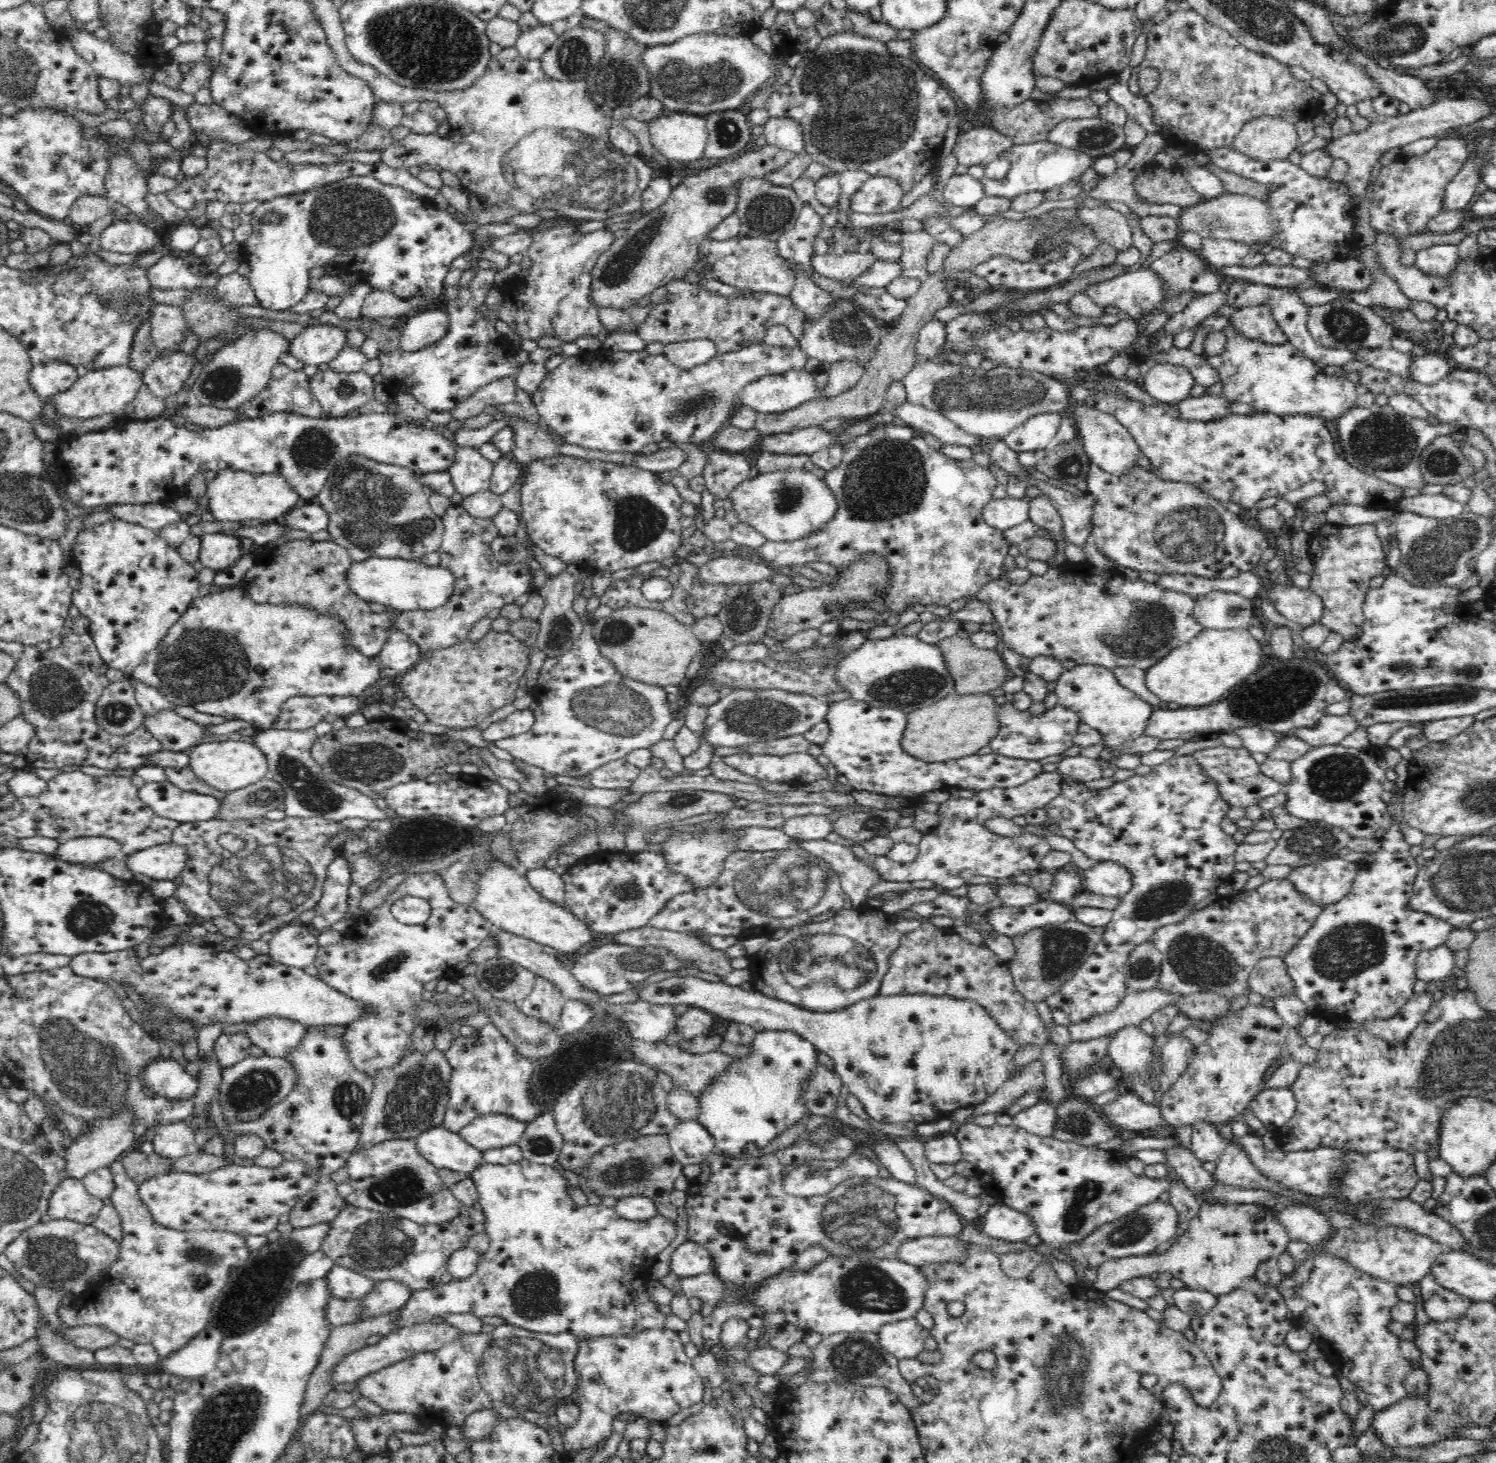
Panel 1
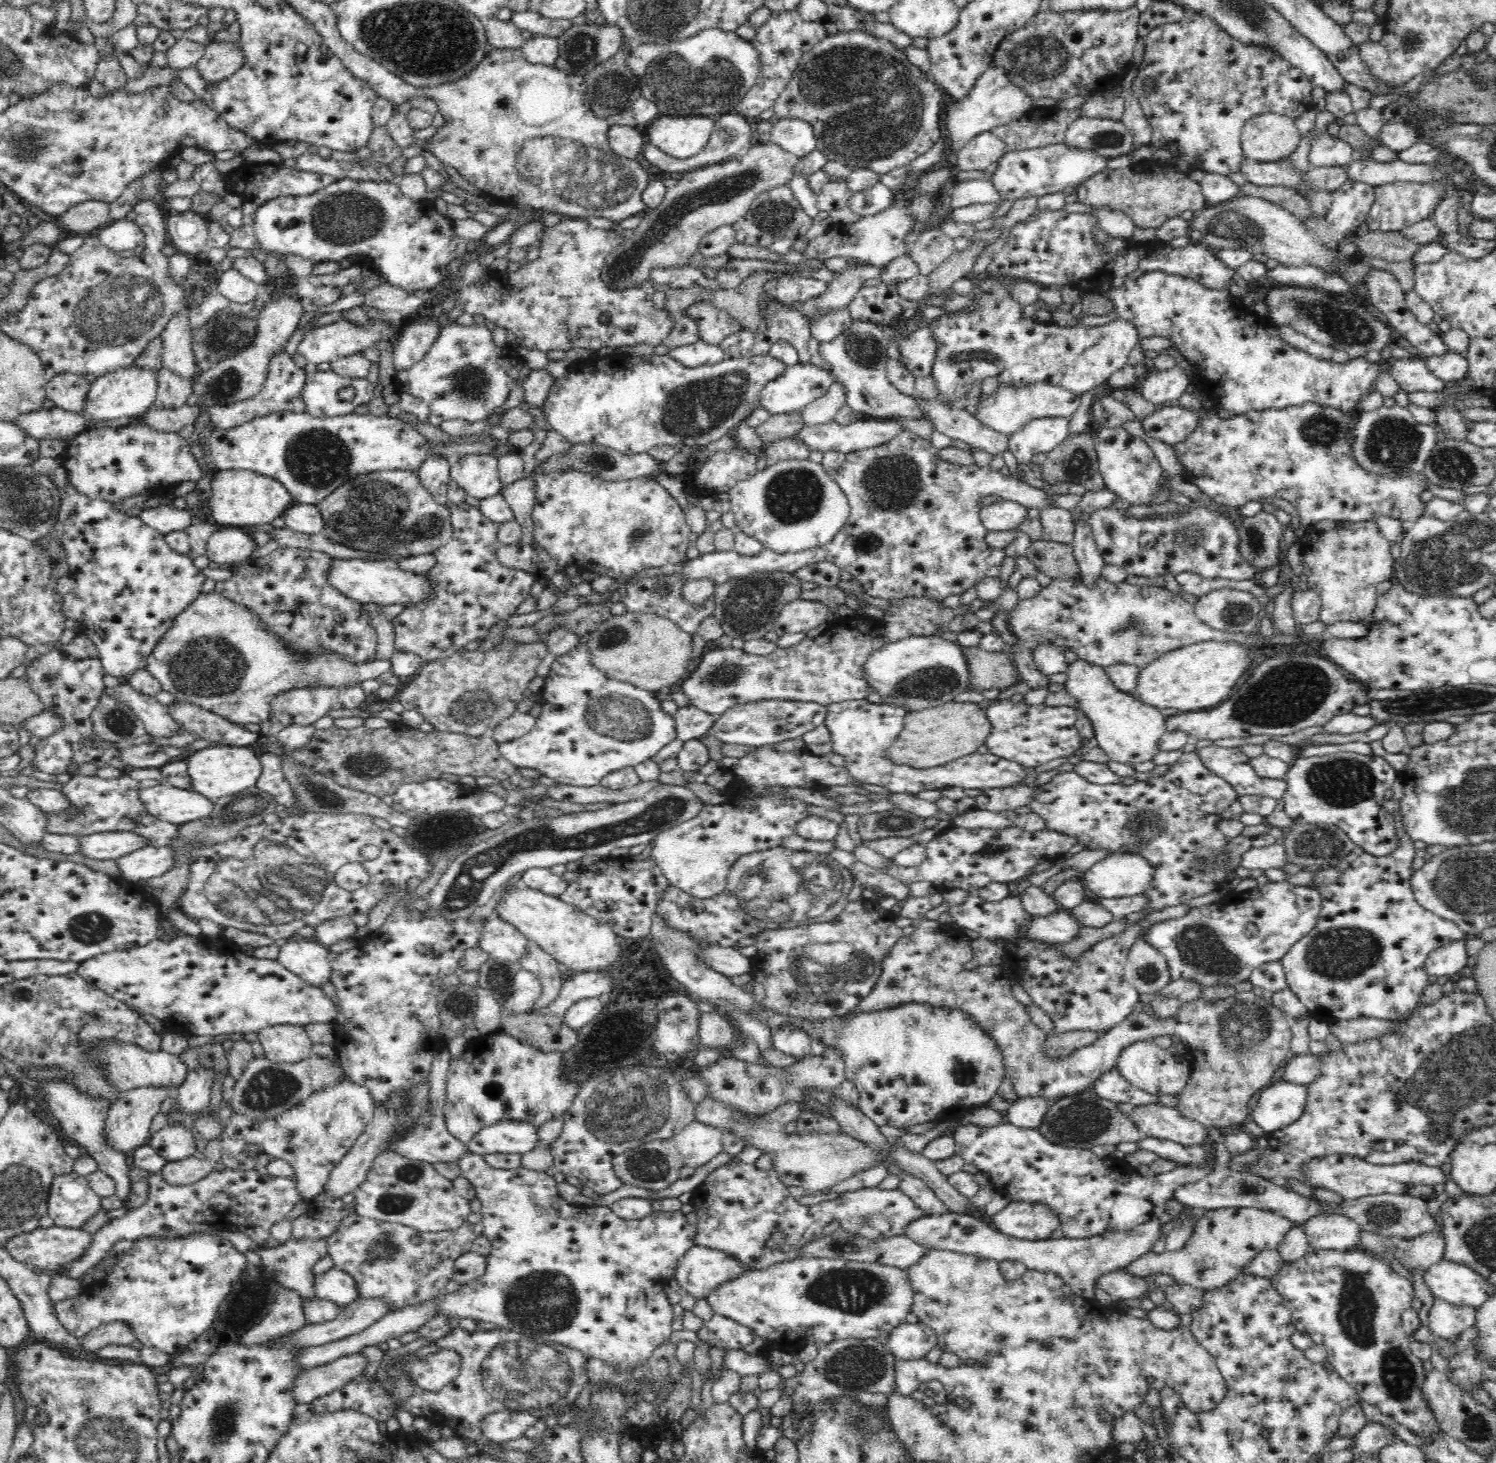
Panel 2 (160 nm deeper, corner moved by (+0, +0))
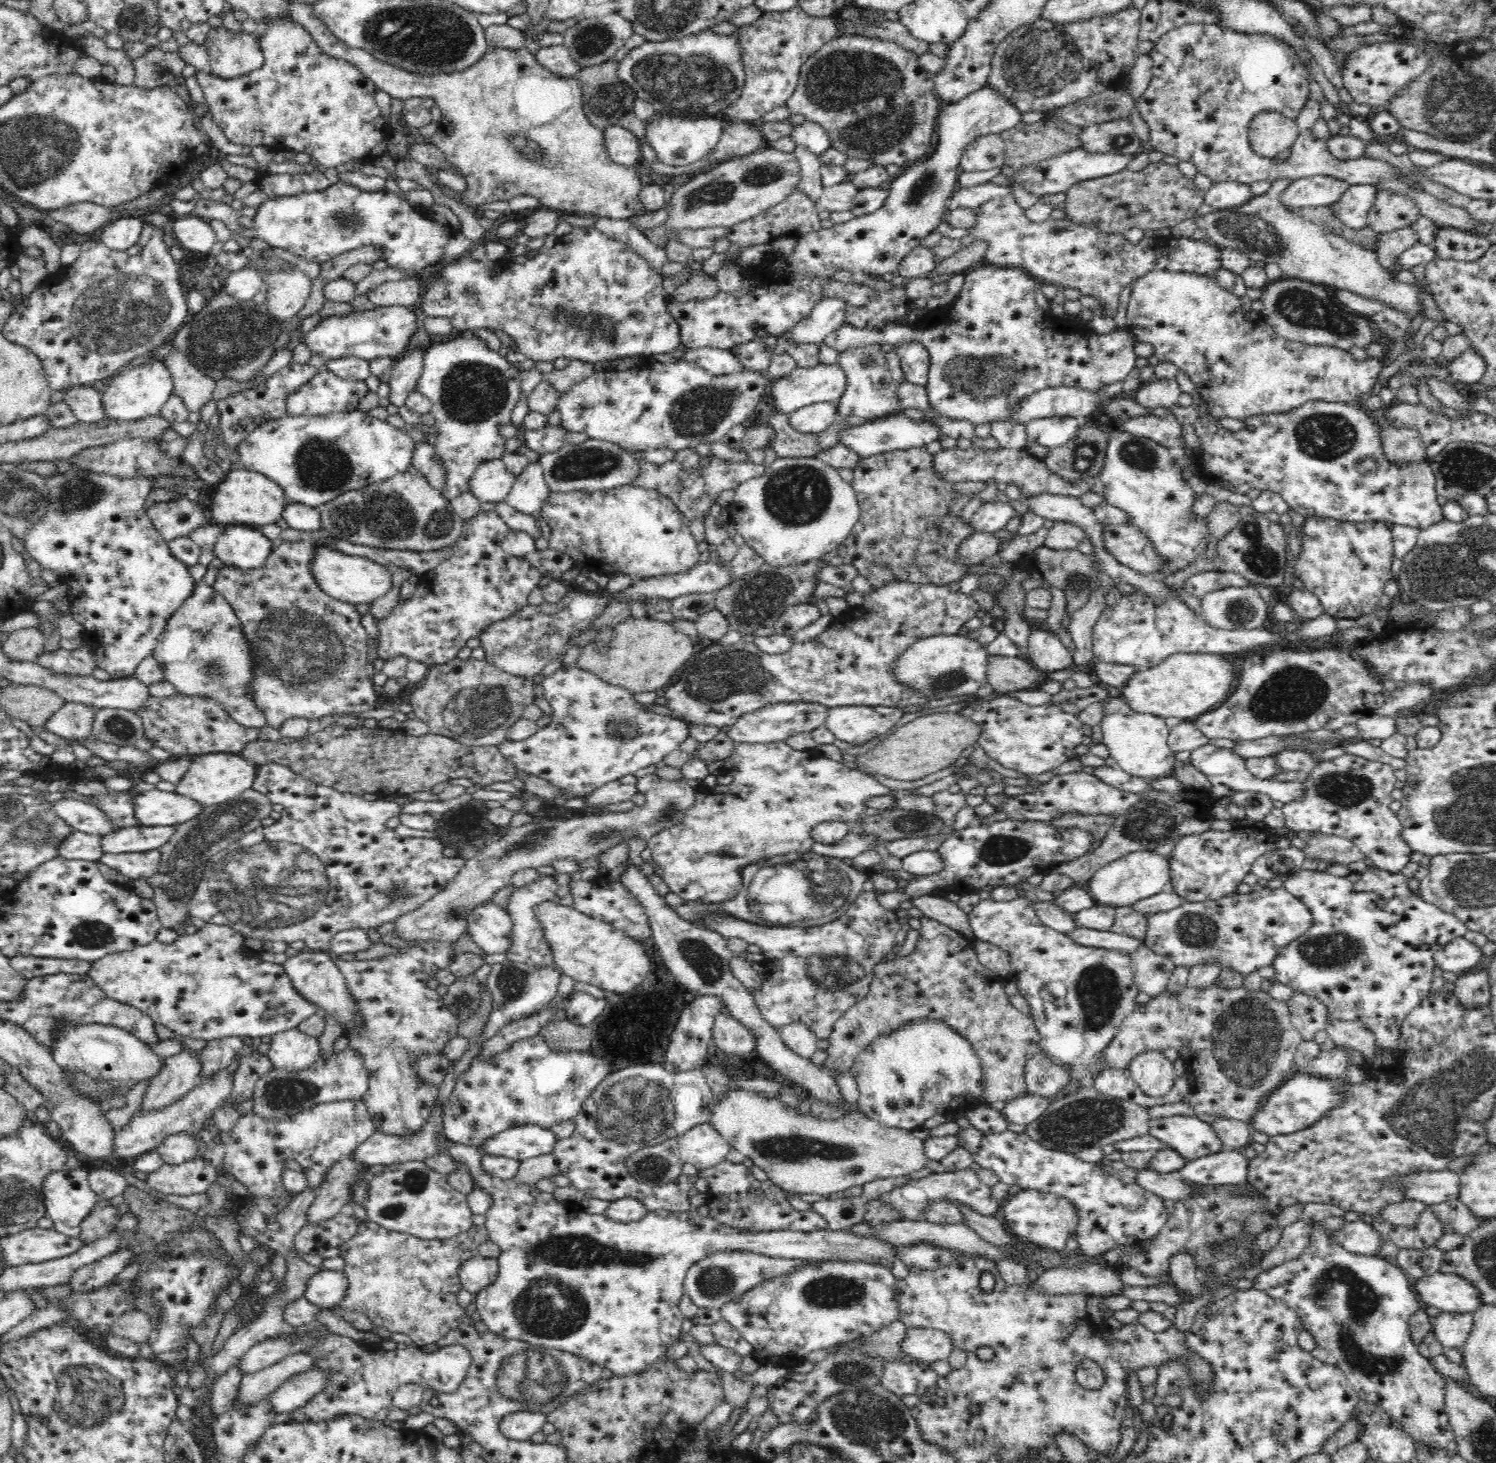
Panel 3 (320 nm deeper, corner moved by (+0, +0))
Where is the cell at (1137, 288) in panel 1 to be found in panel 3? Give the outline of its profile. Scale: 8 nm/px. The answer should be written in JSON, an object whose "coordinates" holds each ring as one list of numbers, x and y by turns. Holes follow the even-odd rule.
{"coordinates":[[1156,269,1138,278,1131,286,1126,326,1136,334,1138,342,1153,346,1153,355,1160,362,1172,362,1188,374,1197,392,1205,399,1208,412,1218,420,1231,417,1243,421,1257,414,1284,413,1310,400,1352,404,1374,388,1385,367,1380,358,1357,361,1350,351,1285,339,1264,317,1248,310,1246,298,1232,294,1207,276]]}

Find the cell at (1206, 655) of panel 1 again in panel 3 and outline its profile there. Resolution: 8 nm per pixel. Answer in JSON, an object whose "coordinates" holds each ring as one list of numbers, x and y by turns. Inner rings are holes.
{"coordinates":[[1200,651,1169,654,1160,664,1136,671,1123,688,1124,700,1136,711,1188,721,1219,707,1228,698,1236,674,1223,654]]}

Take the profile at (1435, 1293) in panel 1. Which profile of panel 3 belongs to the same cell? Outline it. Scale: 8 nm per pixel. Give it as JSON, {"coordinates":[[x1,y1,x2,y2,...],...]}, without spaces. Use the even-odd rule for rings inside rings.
{"coordinates":[[1442,1311,1431,1324,1434,1336,1446,1347,1462,1347,1473,1327,1473,1313]]}

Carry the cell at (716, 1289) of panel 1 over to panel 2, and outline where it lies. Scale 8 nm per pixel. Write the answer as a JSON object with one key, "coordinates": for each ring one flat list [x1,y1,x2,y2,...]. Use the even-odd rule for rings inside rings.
{"coordinates":[[799,1256,794,1260,780,1262,779,1264,768,1267,766,1270,753,1270,740,1273,734,1278,728,1279,726,1282,721,1282,713,1289,710,1289,705,1294,705,1299,716,1315,732,1318,736,1320,736,1322,750,1327,750,1329,754,1331,754,1338,764,1338,766,1344,770,1344,770,1350,772,1350,772,1348,778,1348,779,1350,784,1350,794,1355,797,1350,800,1350,800,1348,806,1346,808,1343,816,1344,821,1341,829,1343,832,1342,832,1339,850,1337,878,1339,884,1335,889,1335,898,1325,906,1322,906,1316,911,1313,912,1304,914,1304,914,1287,912,1287,912,1281,910,1281,910,1277,908,1277,907,1269,886,1265,886,1263,855,1261,845,1258]]}

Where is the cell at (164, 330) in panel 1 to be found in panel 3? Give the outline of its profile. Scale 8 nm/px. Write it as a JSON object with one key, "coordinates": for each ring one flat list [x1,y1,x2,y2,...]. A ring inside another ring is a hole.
{"coordinates":[[173,348,163,363,171,374,173,390,184,399,188,410,200,412,212,398,216,380,206,376,180,349]]}

